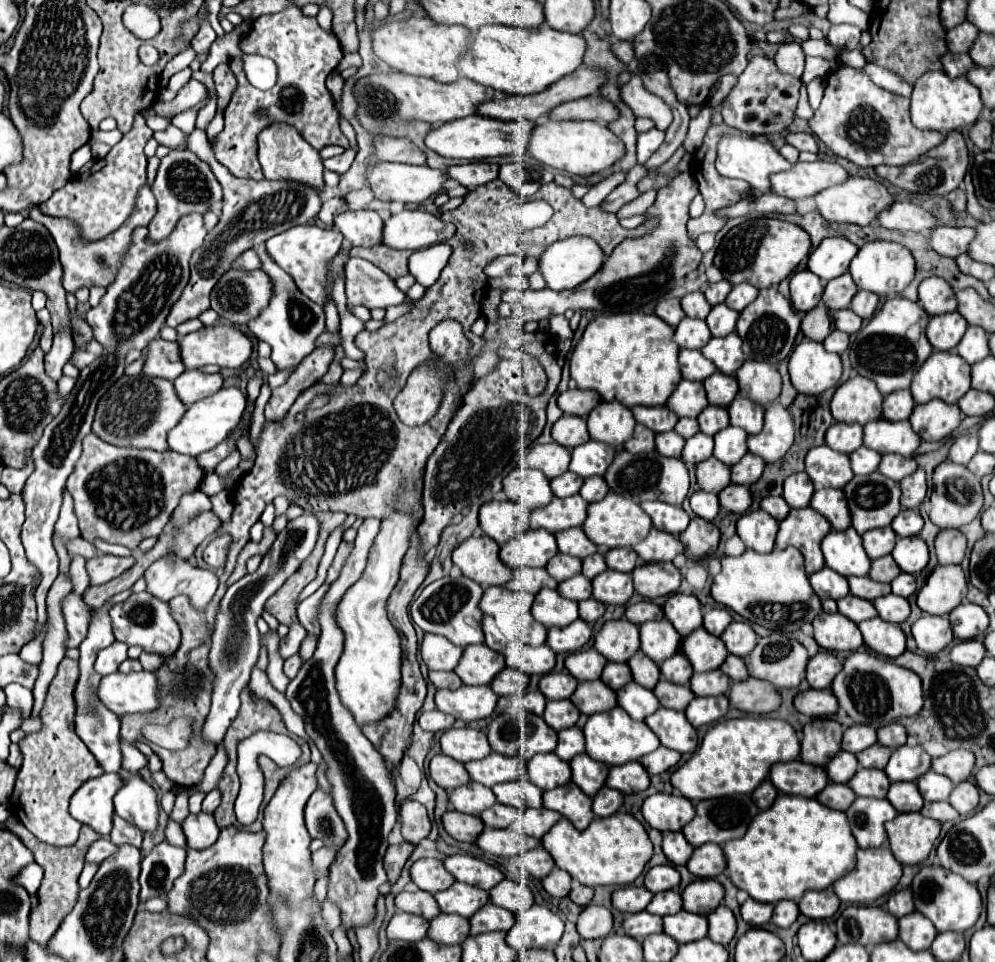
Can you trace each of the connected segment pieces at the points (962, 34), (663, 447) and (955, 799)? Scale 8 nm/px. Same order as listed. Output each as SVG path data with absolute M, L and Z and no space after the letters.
M962 22L960 26L946 32L948 50L950 52L968 52L968 48L972 46L976 36L978 36L976 26L972 26L970 22Z
M674 430L664 432L664 434L656 434L656 450L660 454L680 458L682 448L684 448L684 438L680 434L676 434Z
M972 782L956 784L948 802L960 812L960 816L970 816L978 806L978 786Z

